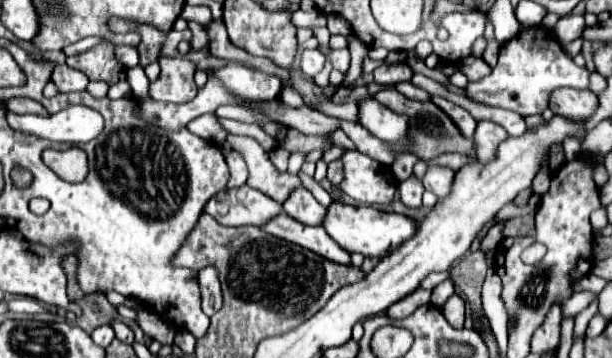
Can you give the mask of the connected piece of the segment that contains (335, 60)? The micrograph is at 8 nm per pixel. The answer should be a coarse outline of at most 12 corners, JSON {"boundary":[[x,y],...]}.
{"boundary":[[349,49],[331,51],[331,63],[337,71],[349,69]]}

